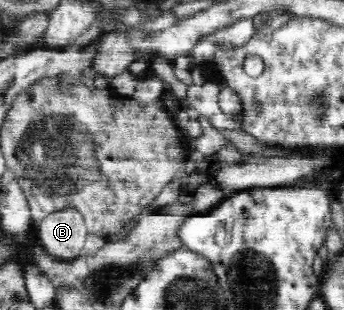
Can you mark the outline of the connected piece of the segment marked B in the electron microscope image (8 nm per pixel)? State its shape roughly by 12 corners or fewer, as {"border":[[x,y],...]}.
{"border":[[77,206],[42,218],[38,241],[59,259],[79,256],[88,225]]}

